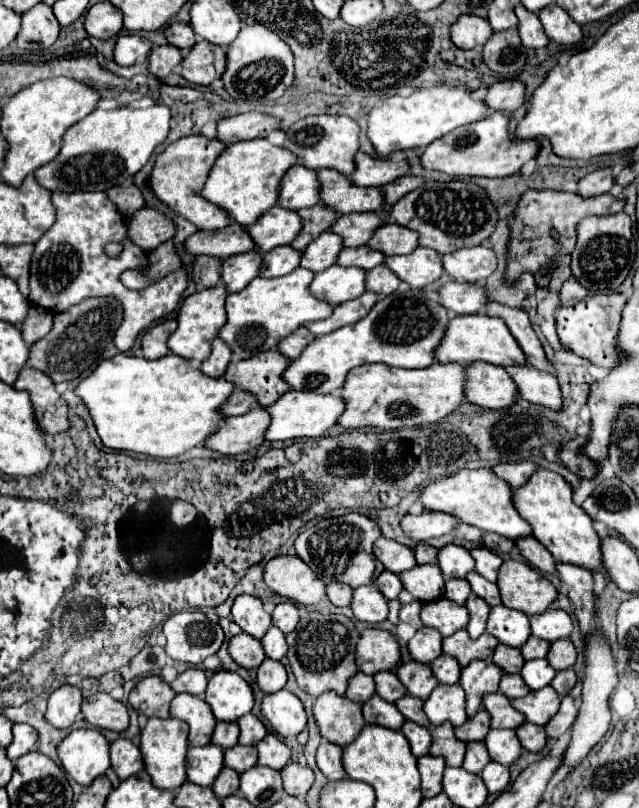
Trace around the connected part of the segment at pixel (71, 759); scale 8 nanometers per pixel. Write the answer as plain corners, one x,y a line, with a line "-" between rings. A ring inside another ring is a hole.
93,728
73,730
57,748
63,768
81,786
89,786
97,776
103,776
109,762
109,742

